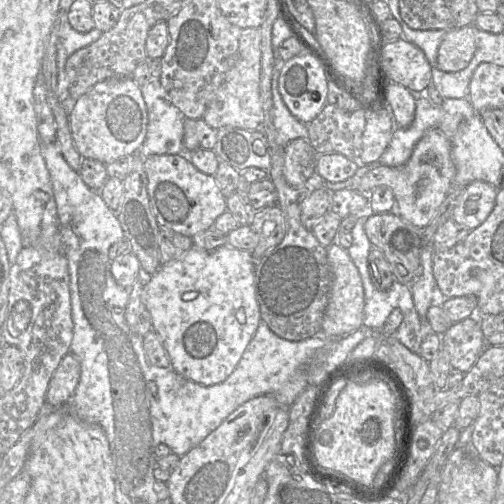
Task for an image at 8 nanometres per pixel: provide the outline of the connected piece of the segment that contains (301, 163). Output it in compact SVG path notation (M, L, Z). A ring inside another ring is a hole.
M297 138L284 149L284 176L293 187L304 188L307 180L316 172L317 154L309 141Z

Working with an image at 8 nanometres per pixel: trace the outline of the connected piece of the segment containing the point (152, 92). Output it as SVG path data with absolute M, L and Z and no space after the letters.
M150 77L147 84L141 87L143 99L148 113L148 124L145 141L138 151L142 158L152 155L181 154L186 152L183 146L185 116L170 101L159 78Z

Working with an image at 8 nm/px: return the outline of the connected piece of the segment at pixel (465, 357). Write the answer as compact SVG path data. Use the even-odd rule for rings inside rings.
M478 316L452 324L442 335L441 347L447 351L453 368L468 372L486 348Z

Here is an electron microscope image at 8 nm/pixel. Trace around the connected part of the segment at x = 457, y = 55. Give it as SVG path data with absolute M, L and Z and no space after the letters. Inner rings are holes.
M474 24L447 32L438 48L436 66L447 73L466 68L476 51L477 28Z

